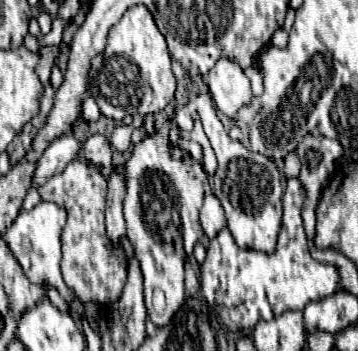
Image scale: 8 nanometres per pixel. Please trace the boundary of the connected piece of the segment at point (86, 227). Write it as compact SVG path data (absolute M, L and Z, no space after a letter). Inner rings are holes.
M73 160L67 168L53 176L45 186L39 188L43 200L57 202L69 212L67 226L63 230L63 278L69 288L75 290L75 296L81 302L97 302L109 308L123 290L127 280L127 262L123 248L109 248L105 238L105 192L107 180L101 176L99 168L87 162Z

